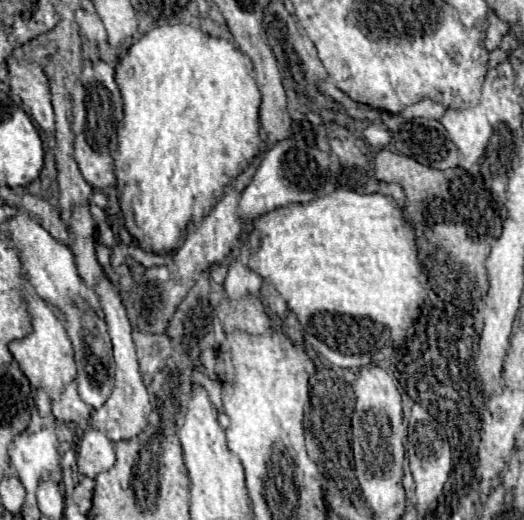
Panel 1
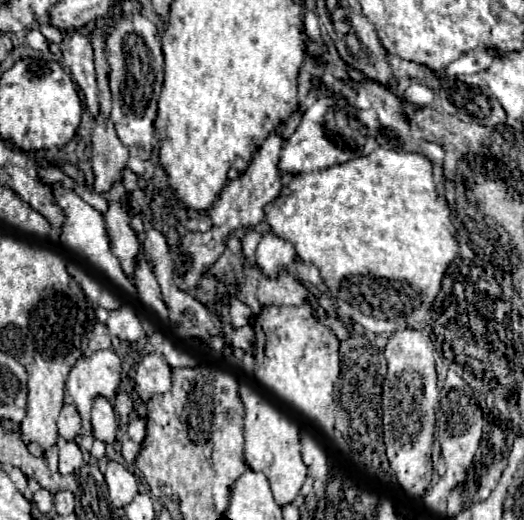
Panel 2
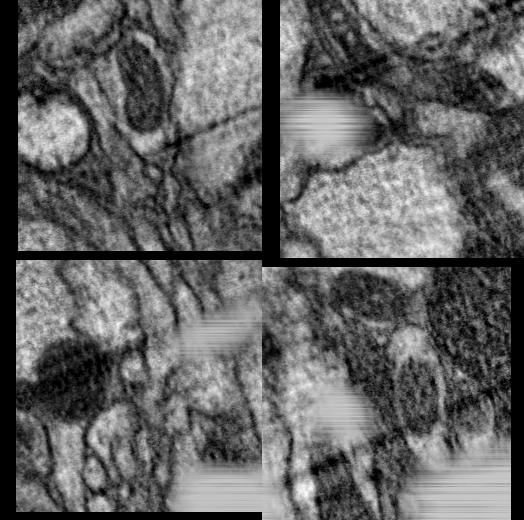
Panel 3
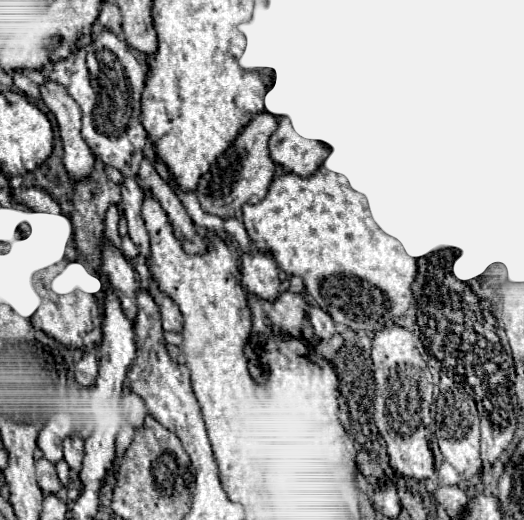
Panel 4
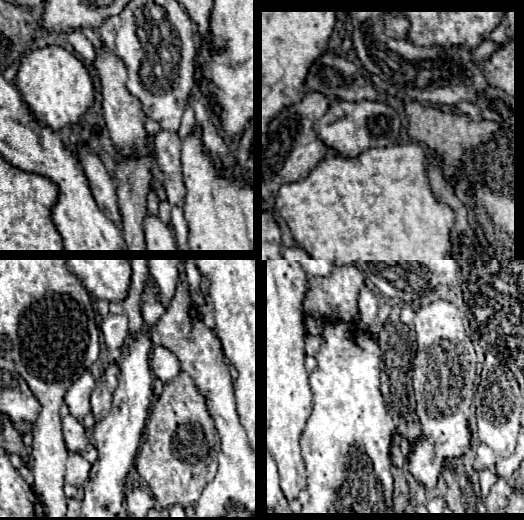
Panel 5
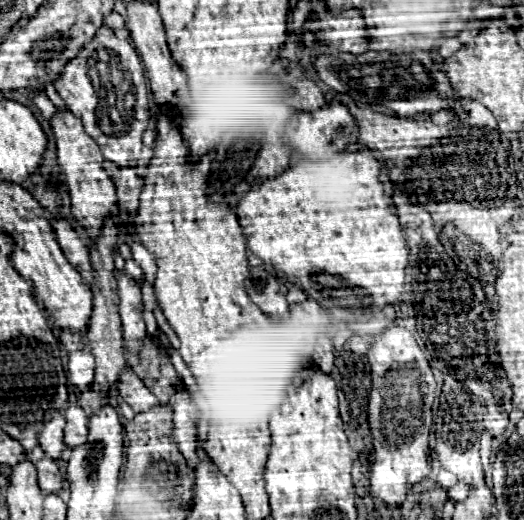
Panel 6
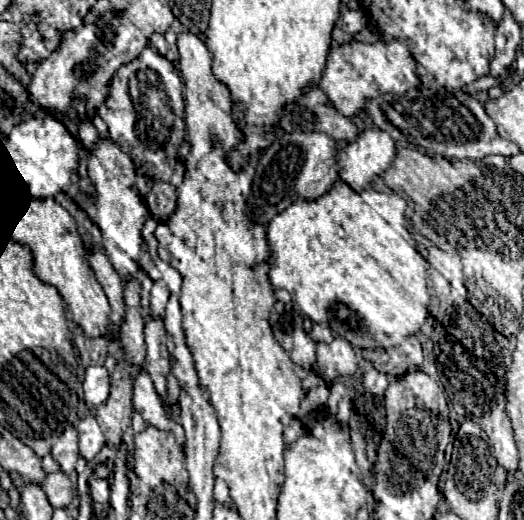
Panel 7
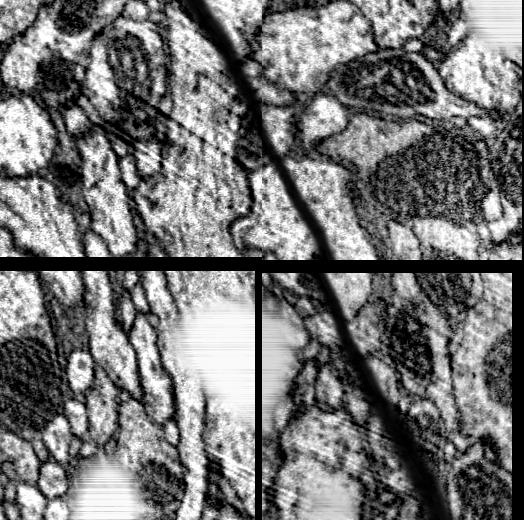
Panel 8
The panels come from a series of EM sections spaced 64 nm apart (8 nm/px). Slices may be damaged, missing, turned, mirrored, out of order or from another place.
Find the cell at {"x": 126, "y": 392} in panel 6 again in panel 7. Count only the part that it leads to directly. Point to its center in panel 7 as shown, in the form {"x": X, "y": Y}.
{"x": 145, "y": 399}

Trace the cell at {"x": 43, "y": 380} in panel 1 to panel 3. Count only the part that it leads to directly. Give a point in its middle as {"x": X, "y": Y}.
{"x": 110, "y": 314}

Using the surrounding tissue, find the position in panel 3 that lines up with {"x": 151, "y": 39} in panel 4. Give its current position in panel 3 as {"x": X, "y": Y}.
{"x": 181, "y": 31}

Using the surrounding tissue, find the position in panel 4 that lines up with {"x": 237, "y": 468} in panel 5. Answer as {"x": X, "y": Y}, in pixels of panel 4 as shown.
{"x": 213, "y": 500}

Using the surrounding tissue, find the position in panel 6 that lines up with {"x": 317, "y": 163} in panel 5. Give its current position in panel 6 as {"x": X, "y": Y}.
{"x": 276, "y": 176}

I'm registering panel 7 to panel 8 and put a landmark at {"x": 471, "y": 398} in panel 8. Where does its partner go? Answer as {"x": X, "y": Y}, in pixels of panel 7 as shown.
{"x": 519, "y": 423}

